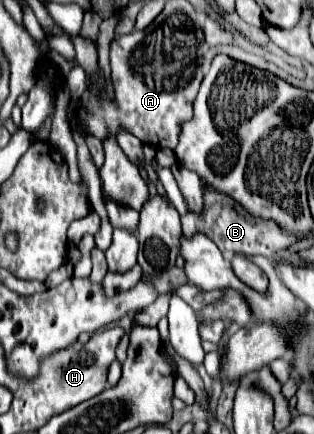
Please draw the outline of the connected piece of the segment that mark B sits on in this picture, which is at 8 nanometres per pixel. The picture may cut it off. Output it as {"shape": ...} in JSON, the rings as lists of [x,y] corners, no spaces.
{"shape":[[[204,185],[204,211],[202,211],[202,215],[190,213],[190,215],[182,217],[182,233],[196,235],[196,231],[200,231],[202,235],[208,235],[208,239],[212,239],[218,245],[218,249],[222,251],[222,255],[226,259],[232,259],[232,253],[264,255],[270,259],[280,249],[286,249],[288,245],[292,245],[296,241],[292,235],[280,231],[280,227],[274,221],[262,221],[258,217],[248,215],[228,195],[222,195],[206,185]]]}

